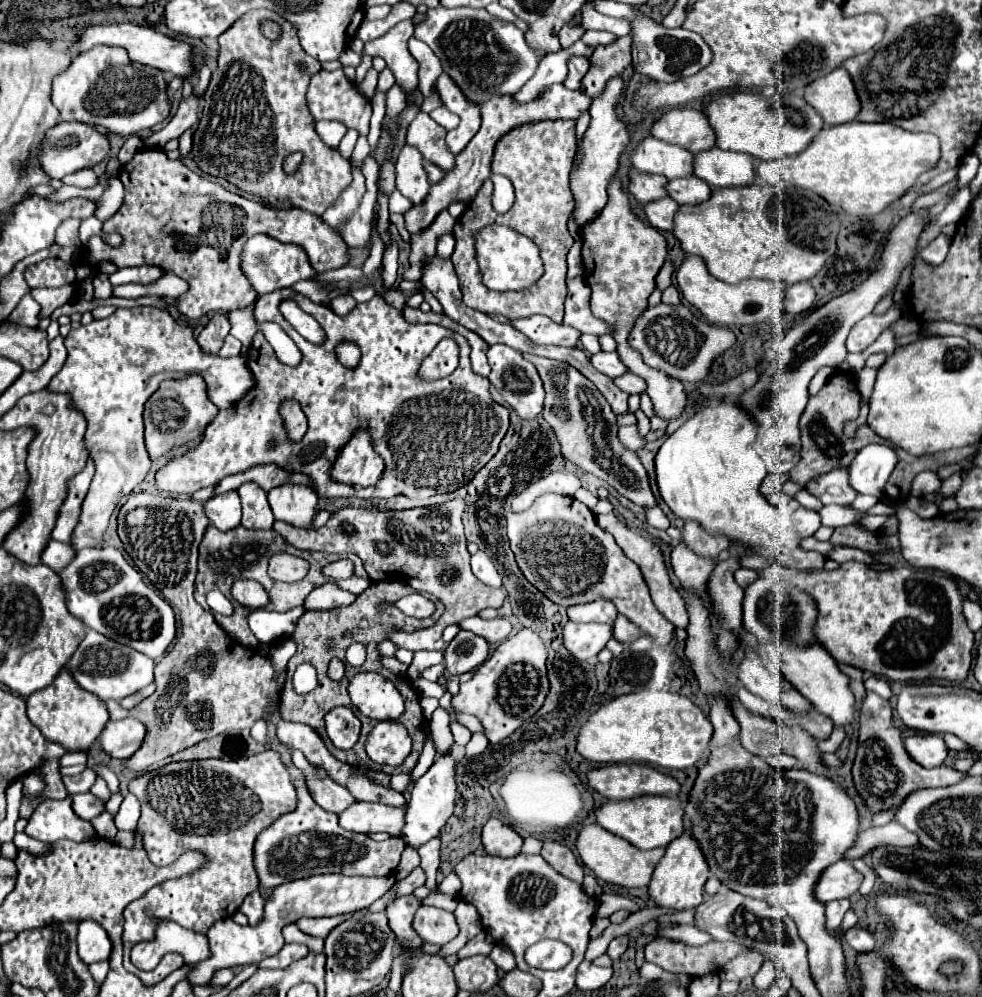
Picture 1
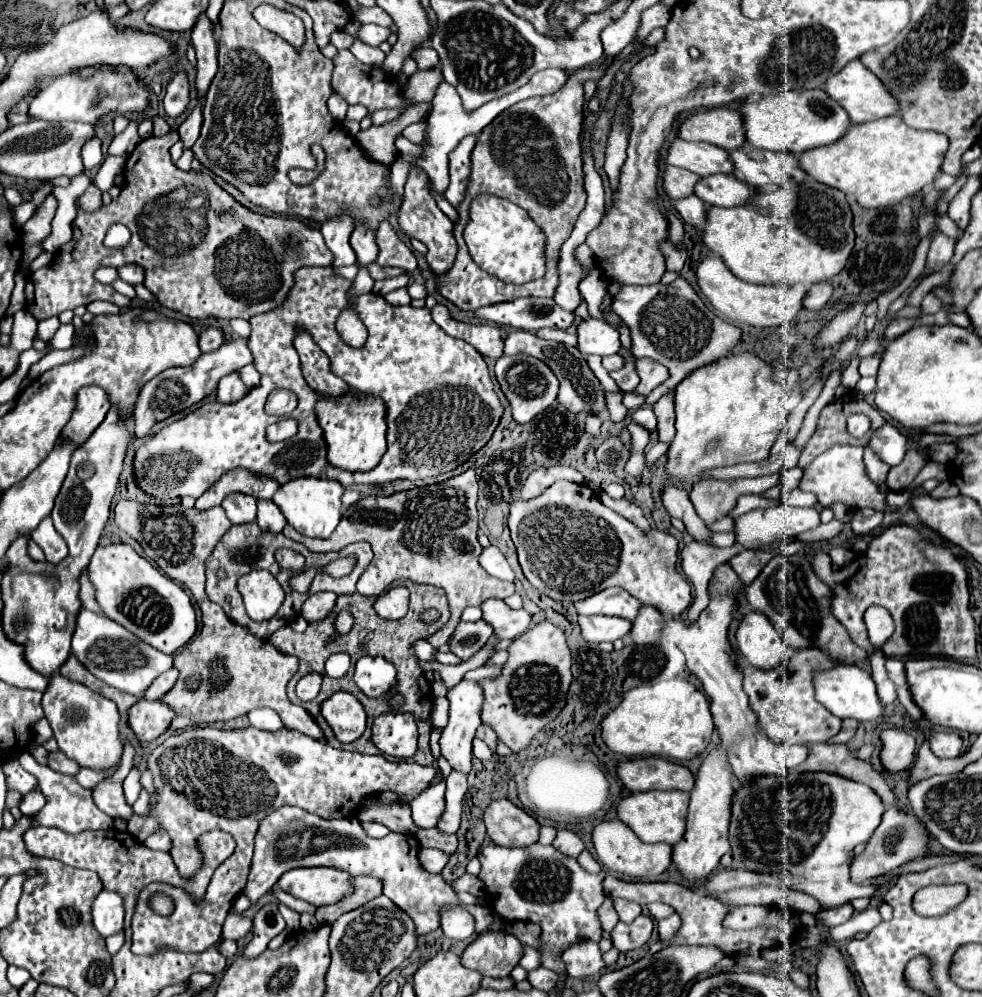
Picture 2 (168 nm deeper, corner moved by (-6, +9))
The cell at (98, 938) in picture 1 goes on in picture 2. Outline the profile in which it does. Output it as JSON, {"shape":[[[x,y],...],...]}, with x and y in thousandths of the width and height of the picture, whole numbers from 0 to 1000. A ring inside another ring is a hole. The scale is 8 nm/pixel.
{"shape":[[[104,892],[104,896],[98,900],[94,908],[94,920],[96,930],[104,940],[120,936],[126,926],[126,904],[122,896]]]}

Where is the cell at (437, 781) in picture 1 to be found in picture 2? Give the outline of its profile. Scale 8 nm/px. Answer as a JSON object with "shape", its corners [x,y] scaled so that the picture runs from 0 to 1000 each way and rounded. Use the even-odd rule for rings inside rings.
{"shape":[[[470,681],[466,687],[462,687],[456,693],[456,703],[458,703],[456,727],[450,735],[448,751],[450,751],[450,757],[458,763],[458,767],[462,771],[468,771],[470,775],[477,775],[479,773],[479,763],[481,763],[481,741],[483,741],[483,735],[485,735],[487,727],[491,725],[489,713],[491,713],[491,705],[493,705],[493,693],[487,687],[487,683]]]}

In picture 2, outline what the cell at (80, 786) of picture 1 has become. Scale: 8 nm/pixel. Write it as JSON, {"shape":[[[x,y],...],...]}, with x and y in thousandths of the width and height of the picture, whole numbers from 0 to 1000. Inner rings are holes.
{"shape":[[[49,753],[49,769],[51,771],[55,771],[55,773],[59,773],[59,775],[67,775],[67,777],[75,777],[75,775],[79,775],[79,771],[81,771],[81,767],[77,767],[77,763],[73,763],[73,761],[69,761],[63,753]]]}

